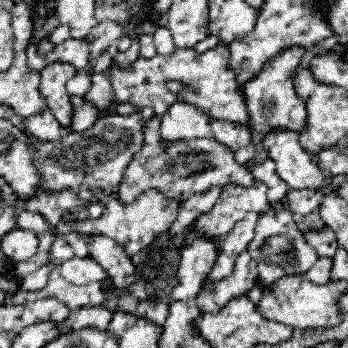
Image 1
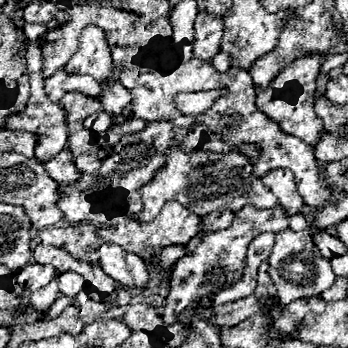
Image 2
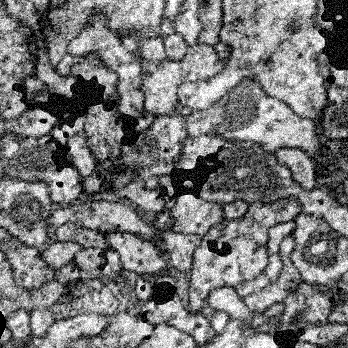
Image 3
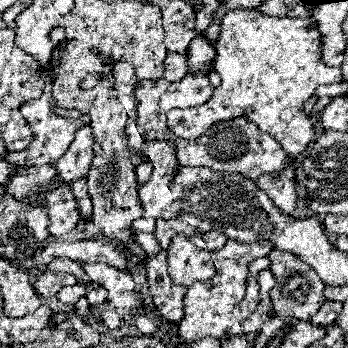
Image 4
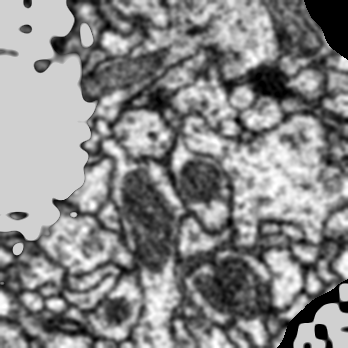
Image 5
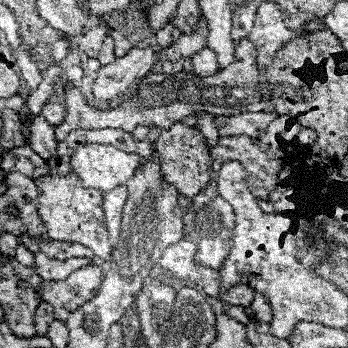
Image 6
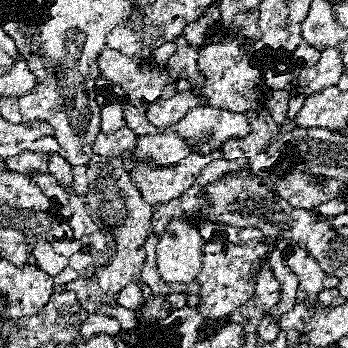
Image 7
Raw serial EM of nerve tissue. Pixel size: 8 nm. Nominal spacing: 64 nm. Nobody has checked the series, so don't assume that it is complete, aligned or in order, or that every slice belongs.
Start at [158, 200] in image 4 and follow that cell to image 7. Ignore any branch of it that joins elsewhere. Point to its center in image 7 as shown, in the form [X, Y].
[155, 157]

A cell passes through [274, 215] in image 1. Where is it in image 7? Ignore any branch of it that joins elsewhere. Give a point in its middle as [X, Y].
[313, 278]

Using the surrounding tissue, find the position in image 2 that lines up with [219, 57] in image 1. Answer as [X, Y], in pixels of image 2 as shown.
[239, 74]

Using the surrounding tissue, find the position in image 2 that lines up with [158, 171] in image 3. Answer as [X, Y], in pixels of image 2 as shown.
[144, 178]

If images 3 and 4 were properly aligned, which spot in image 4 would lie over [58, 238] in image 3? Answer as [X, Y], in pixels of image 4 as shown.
[49, 273]

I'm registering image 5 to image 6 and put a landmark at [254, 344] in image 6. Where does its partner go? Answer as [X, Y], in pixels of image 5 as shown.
[301, 259]

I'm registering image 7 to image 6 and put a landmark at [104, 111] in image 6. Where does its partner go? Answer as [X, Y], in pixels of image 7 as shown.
[127, 249]

